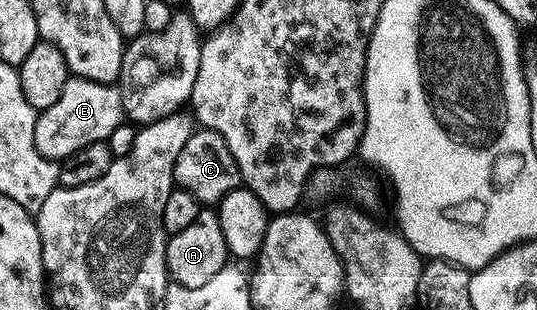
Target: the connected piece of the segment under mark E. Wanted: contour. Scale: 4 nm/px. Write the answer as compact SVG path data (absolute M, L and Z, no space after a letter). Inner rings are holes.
M68 76L61 99L42 110L35 119L35 142L43 157L62 159L81 151L89 143L107 141L114 129L124 124L121 95L115 85L102 85L84 77Z

